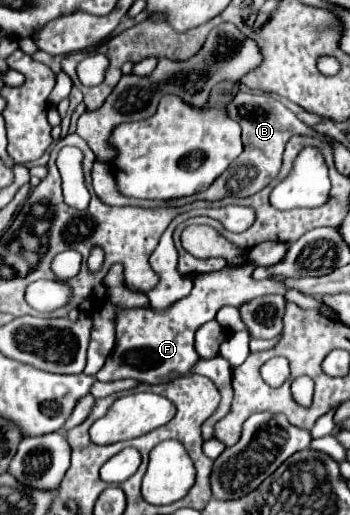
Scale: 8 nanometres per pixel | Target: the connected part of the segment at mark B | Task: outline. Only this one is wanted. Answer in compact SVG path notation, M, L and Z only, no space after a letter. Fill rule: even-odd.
M239 92L237 98L231 100L231 116L241 124L243 128L243 146L245 150L239 154L237 160L231 162L231 166L213 180L209 190L203 190L201 194L193 194L187 198L181 198L181 204L193 202L193 200L219 200L225 196L235 196L235 198L245 198L261 188L265 188L281 170L281 156L285 150L285 144L291 136L295 134L305 134L311 136L313 130L301 126L301 120L289 112L279 100L273 96L263 98L265 94L249 94L249 92Z

